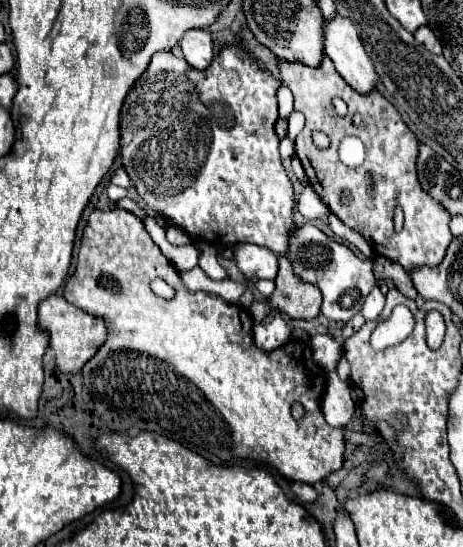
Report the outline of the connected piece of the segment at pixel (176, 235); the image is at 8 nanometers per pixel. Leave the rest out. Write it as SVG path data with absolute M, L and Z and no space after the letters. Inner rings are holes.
M171 225L166 229L166 239L168 239L172 245L180 245L180 247L190 243L190 237L188 237L184 231L180 231L179 227L174 225Z

